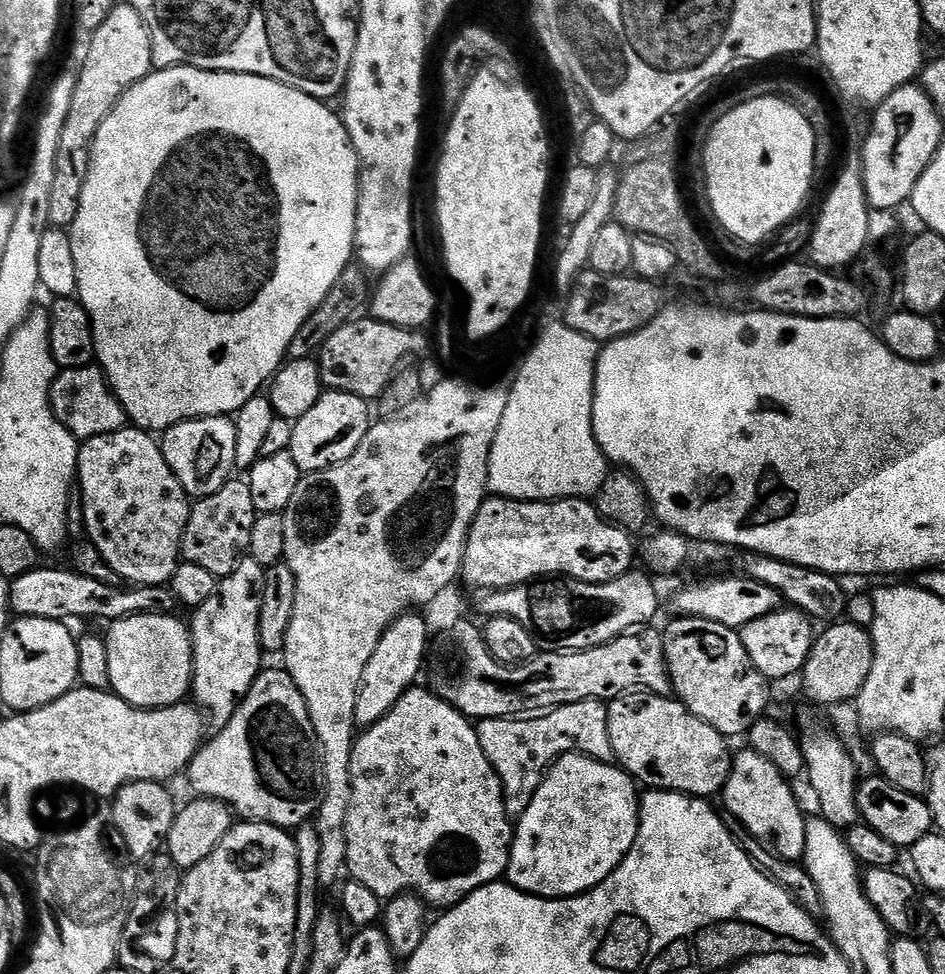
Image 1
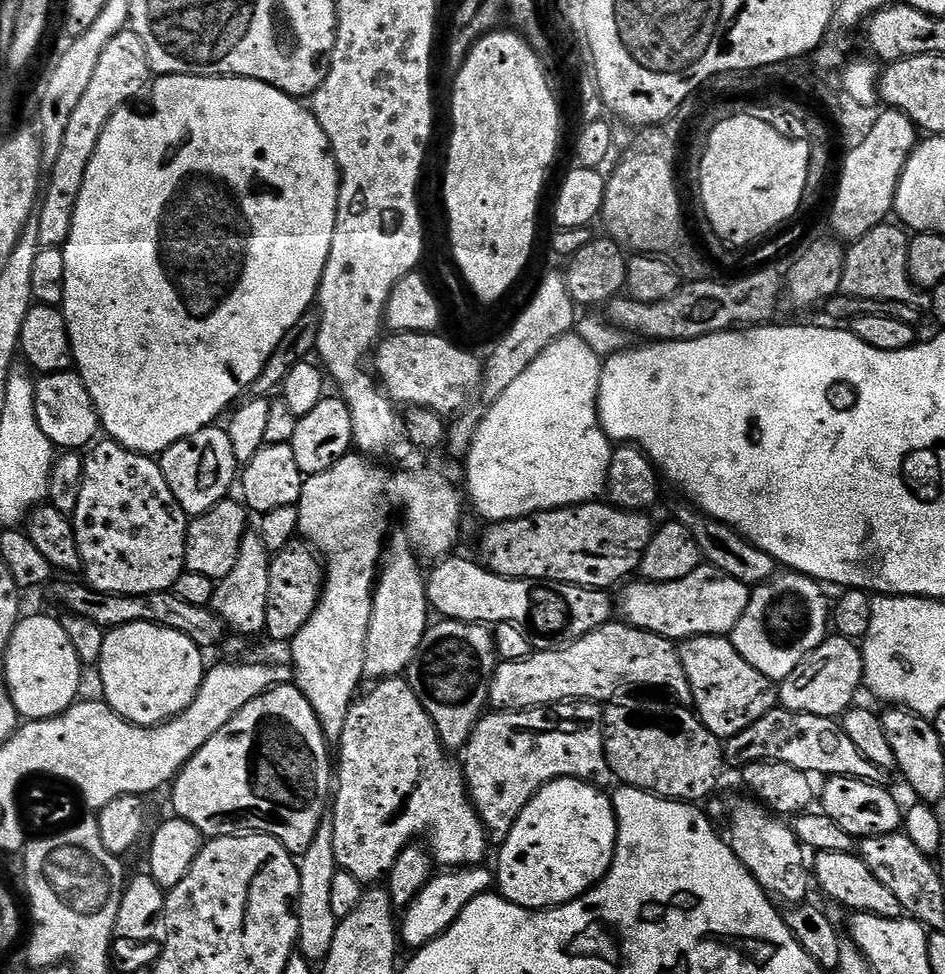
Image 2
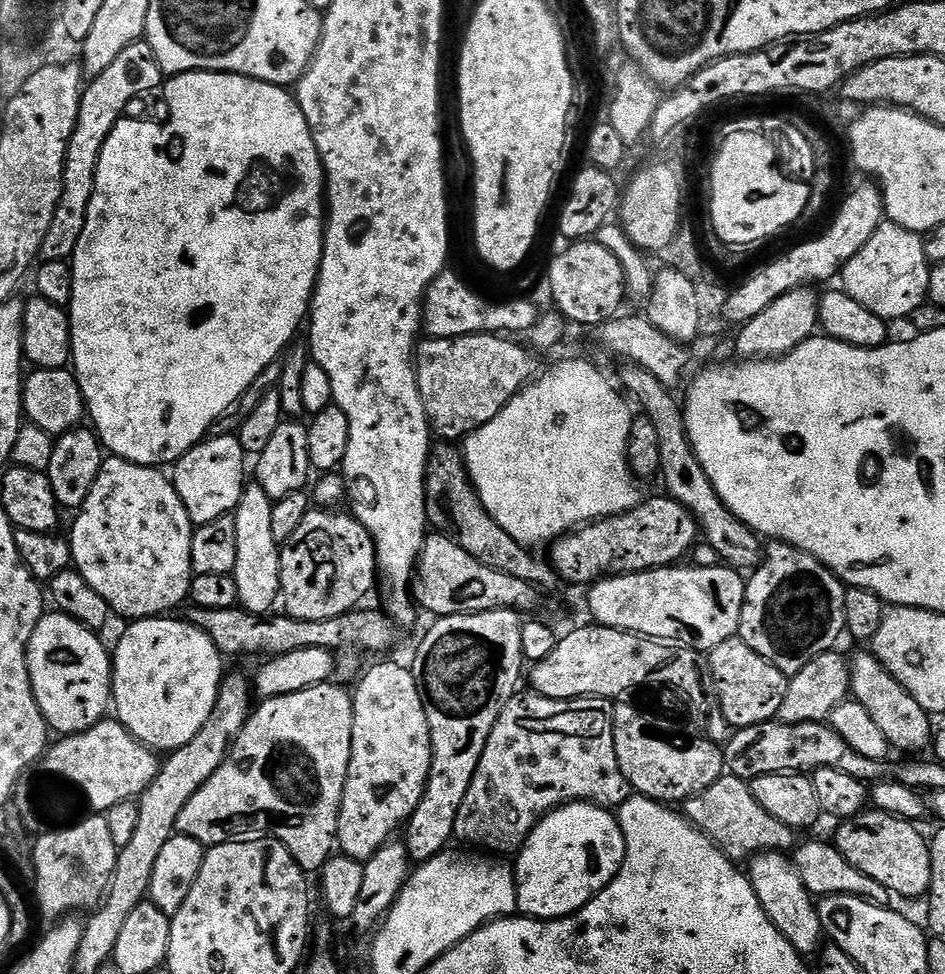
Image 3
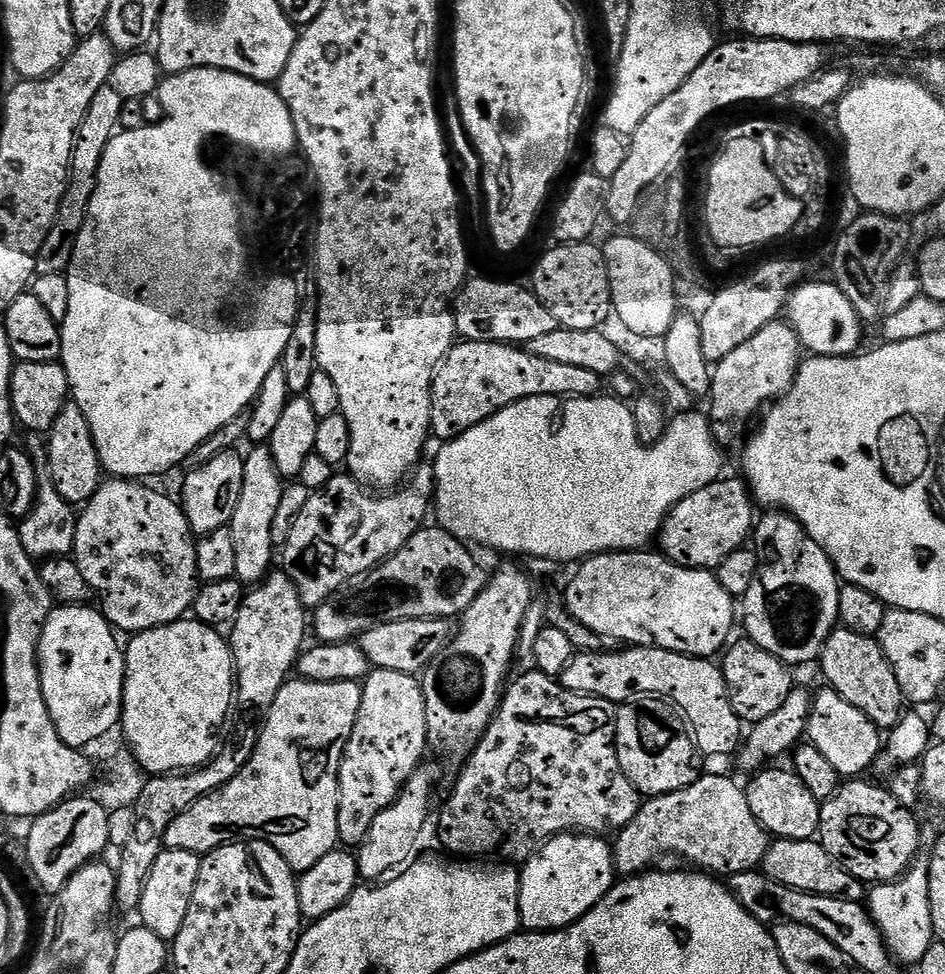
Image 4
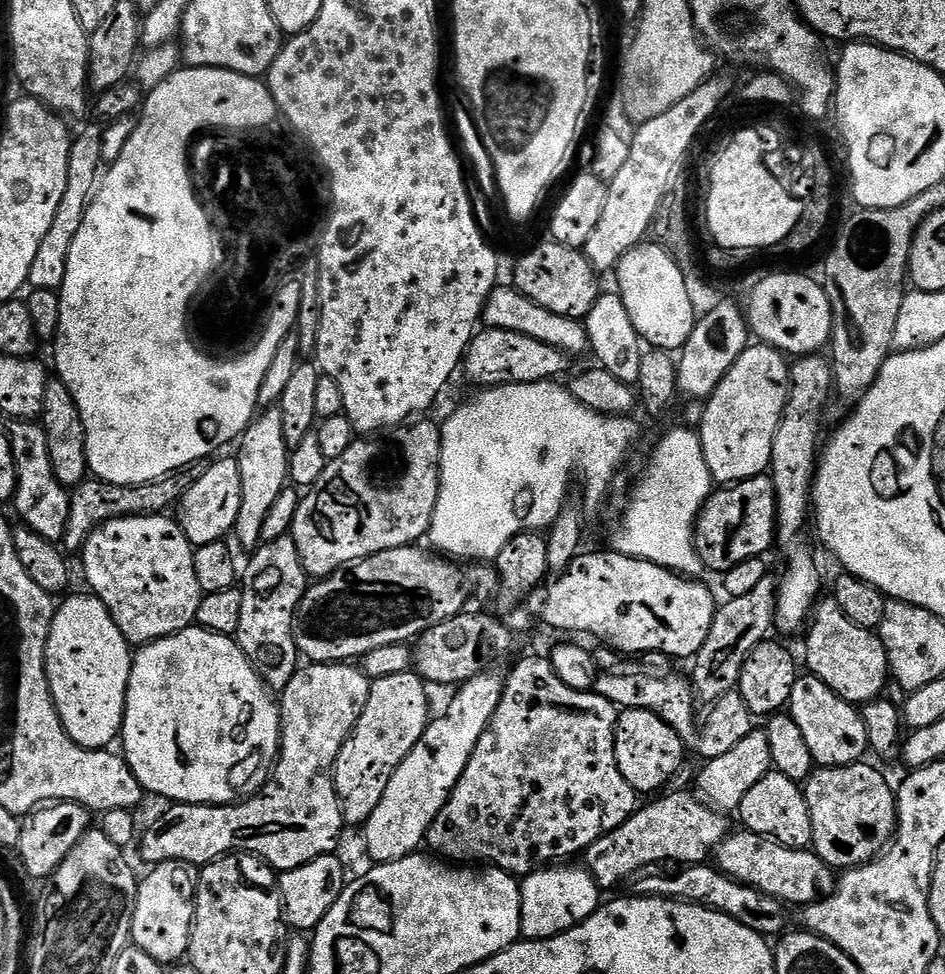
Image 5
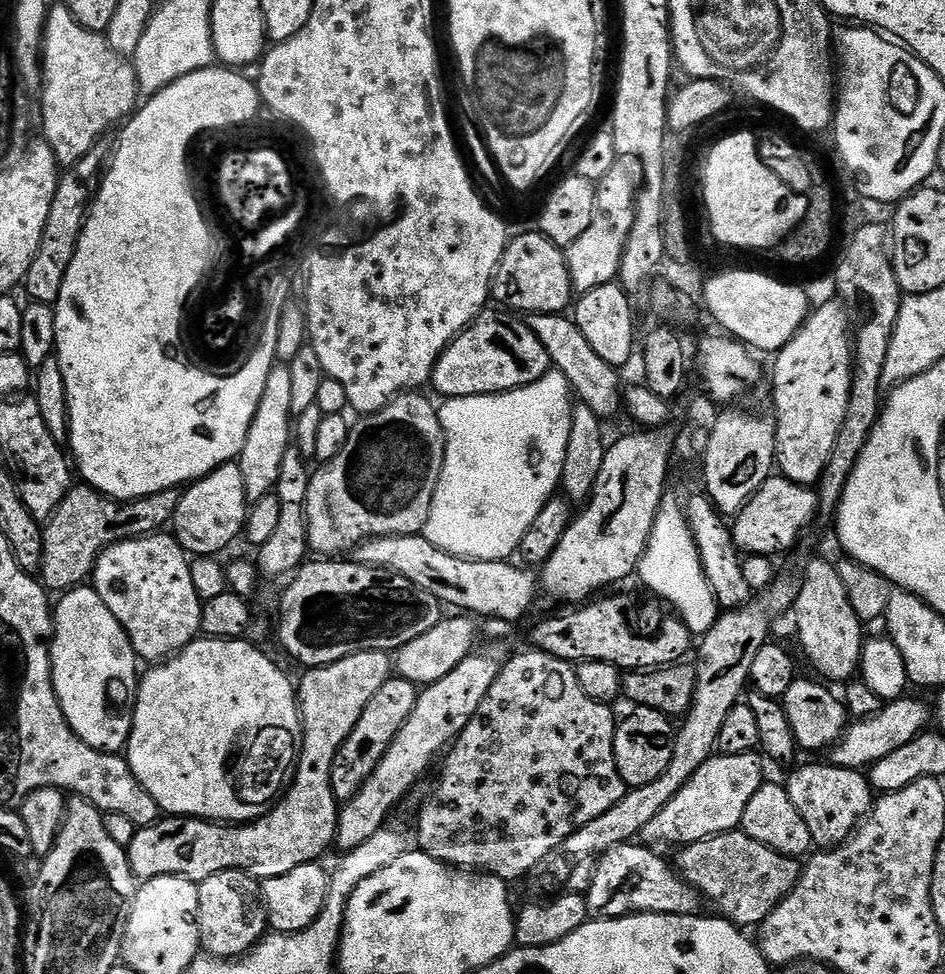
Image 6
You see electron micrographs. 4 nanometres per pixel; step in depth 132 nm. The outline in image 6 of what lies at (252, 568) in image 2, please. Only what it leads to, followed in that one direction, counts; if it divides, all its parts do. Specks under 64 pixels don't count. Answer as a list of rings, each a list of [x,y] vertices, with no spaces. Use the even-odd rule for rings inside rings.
[[[274,366],[266,378],[266,387],[262,390],[262,402],[258,402],[258,410],[254,414],[254,422],[250,422],[250,430],[246,434],[246,442],[242,446],[238,463],[242,470],[242,482],[246,486],[249,501],[255,502],[264,496],[273,495],[278,482],[279,467],[282,458],[286,458],[288,449],[294,440],[294,417],[290,401],[294,398],[294,381],[290,379],[290,370],[287,366]]]

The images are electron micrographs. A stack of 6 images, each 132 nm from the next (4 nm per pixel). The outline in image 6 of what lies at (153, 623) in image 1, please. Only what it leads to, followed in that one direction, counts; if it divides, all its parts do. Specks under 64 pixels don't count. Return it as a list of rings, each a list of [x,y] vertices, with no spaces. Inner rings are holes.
[[[197,638],[176,653],[170,660],[157,663],[148,673],[143,673],[136,690],[136,709],[132,711],[132,732],[128,735],[126,759],[130,770],[138,778],[140,785],[148,791],[150,798],[168,816],[190,816],[197,820],[211,820],[226,824],[247,824],[266,815],[275,805],[286,788],[286,781],[298,759],[298,741],[300,738],[300,705],[298,688],[266,653],[251,644],[251,639],[210,640]]]

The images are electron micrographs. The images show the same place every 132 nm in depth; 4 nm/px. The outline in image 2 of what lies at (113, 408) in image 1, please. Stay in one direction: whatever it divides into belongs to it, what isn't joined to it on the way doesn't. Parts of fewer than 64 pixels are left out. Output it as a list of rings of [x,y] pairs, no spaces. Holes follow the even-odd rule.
[[[79,371],[50,372],[39,379],[36,384],[36,412],[40,415],[42,430],[46,430],[57,449],[87,449],[101,435],[101,413]]]

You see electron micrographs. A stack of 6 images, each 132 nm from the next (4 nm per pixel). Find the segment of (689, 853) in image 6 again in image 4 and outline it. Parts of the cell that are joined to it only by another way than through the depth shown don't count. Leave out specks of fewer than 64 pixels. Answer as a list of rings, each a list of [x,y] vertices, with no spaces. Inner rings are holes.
[[[773,839],[768,846],[768,853],[762,865],[765,876],[782,882],[799,892],[813,892],[819,896],[833,896],[839,900],[861,903],[866,896],[864,881],[854,878],[820,844],[819,839],[810,840],[778,840]]]

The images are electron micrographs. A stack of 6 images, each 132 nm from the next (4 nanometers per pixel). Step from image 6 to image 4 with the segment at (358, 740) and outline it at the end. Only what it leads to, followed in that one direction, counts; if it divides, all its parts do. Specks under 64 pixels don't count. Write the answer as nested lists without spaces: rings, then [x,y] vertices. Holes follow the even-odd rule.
[[[394,670],[369,671],[362,684],[358,718],[340,763],[338,834],[341,845],[358,846],[364,841],[374,818],[396,801],[404,783],[421,767],[420,759],[428,751],[426,702],[420,680]]]

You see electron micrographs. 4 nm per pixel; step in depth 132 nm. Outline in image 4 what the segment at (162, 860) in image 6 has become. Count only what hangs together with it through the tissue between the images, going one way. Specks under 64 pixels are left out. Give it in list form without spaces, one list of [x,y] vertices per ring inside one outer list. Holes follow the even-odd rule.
[[[303,678],[289,679],[278,690],[274,706],[262,721],[256,738],[256,749],[250,762],[226,786],[206,794],[190,806],[166,830],[165,848],[190,850],[197,854],[213,852],[219,844],[227,844],[233,838],[264,840],[286,862],[293,872],[302,874],[326,858],[326,854],[337,851],[340,844],[338,834],[338,798],[340,797],[340,763],[348,745],[354,722],[358,718],[358,706],[362,702],[362,687],[357,682],[310,682]]]

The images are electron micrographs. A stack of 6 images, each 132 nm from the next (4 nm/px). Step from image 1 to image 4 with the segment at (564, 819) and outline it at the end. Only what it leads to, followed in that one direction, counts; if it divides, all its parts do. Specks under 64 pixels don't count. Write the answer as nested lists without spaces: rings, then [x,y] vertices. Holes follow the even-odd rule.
[[[574,832],[553,836],[523,865],[520,874],[521,925],[528,930],[566,928],[582,919],[610,891],[613,883],[612,846],[607,839]]]

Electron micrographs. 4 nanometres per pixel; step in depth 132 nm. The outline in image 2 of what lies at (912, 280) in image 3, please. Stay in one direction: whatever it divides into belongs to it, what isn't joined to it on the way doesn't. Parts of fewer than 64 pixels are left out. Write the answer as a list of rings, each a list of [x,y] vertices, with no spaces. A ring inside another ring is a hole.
[[[892,222],[880,224],[847,247],[841,288],[843,295],[881,302],[909,303],[913,299],[914,285],[909,272],[911,237],[901,225],[893,224]]]

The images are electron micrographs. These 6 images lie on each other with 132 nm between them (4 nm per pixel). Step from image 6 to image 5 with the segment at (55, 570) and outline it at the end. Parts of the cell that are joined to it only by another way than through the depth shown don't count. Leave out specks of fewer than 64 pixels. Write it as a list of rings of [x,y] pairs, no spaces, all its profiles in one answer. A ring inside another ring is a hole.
[[[203,463],[189,464],[187,468],[179,472],[171,472],[162,478],[154,478],[154,482],[134,486],[107,484],[105,480],[95,478],[85,480],[70,492],[72,497],[70,522],[66,522],[66,534],[62,541],[63,551],[68,554],[79,553],[83,549],[88,535],[108,520],[127,516],[158,516],[175,509],[186,494],[186,490],[190,490],[190,486],[194,486],[194,482],[198,482],[198,478],[204,473],[204,470]]]

